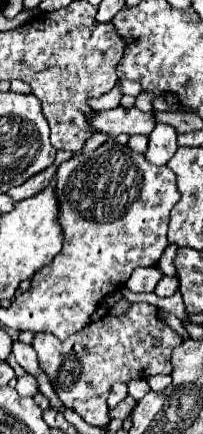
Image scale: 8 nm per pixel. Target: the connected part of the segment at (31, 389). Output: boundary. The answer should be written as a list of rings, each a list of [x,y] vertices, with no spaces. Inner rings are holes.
[[[32,375],[20,377],[18,379],[18,385],[16,385],[16,391],[20,393],[20,397],[34,397],[40,391],[36,377],[32,377]]]

